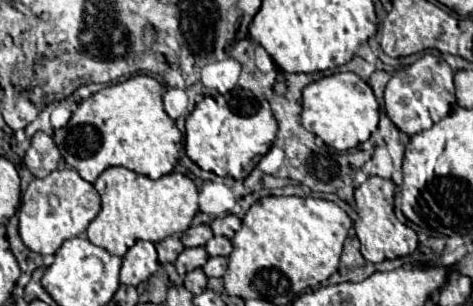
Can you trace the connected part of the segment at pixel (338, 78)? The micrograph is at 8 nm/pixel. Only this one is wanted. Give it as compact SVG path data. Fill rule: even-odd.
M334 73L322 77L302 91L302 125L326 145L338 151L348 151L364 143L378 127L380 105L370 85L356 73Z

